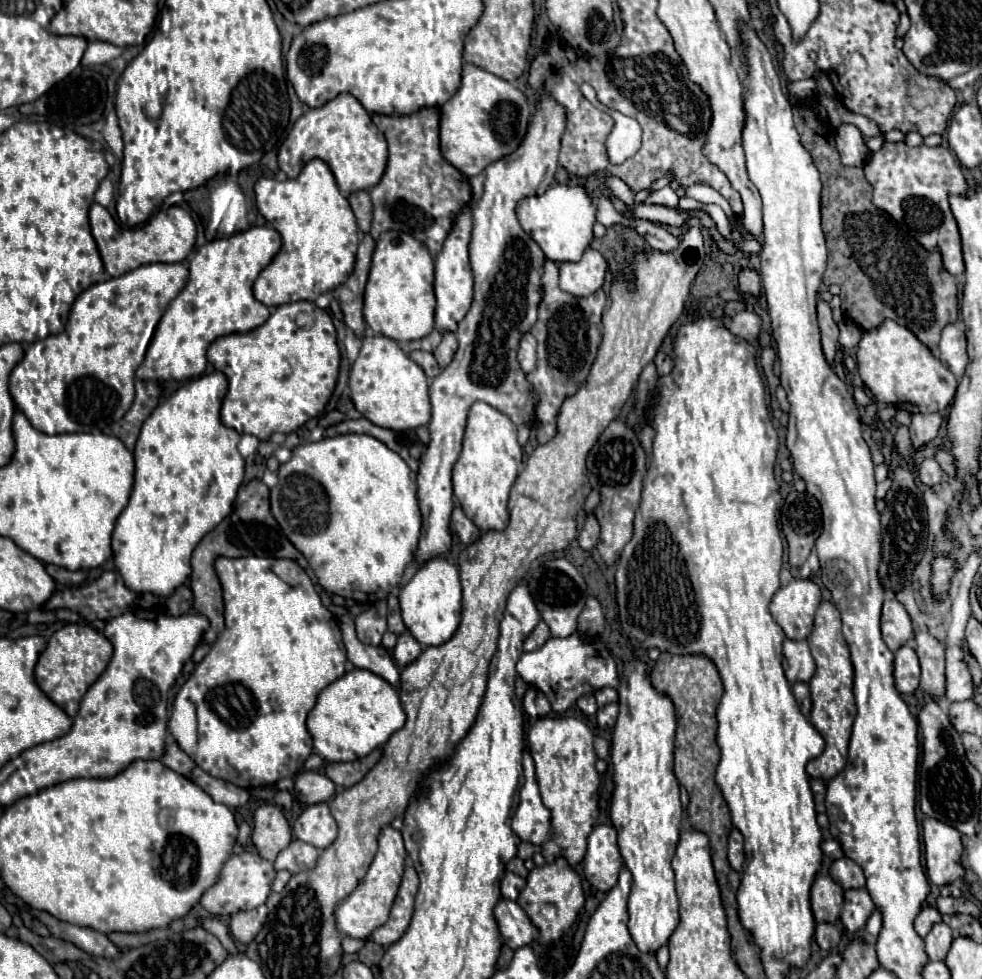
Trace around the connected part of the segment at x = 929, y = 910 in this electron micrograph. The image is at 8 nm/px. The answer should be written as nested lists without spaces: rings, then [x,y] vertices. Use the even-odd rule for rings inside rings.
[[[925,907],[917,917],[915,917],[915,931],[917,931],[917,935],[919,937],[925,937],[929,931],[931,931],[931,927],[935,925],[935,923],[939,923],[941,921],[941,913],[937,911],[937,909],[933,909],[933,907]]]

